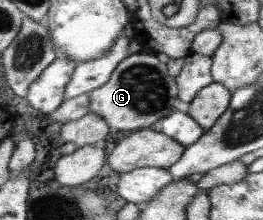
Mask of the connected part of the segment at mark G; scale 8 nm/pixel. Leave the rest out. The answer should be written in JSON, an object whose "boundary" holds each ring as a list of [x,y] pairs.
{"boundary":[[[138,52],[129,54],[126,59],[123,59],[116,66],[110,79],[102,87],[97,87],[88,94],[90,100],[89,111],[104,118],[110,127],[116,127],[118,131],[150,127],[152,123],[156,123],[159,119],[177,110],[174,107],[174,103],[178,100],[178,88],[175,76],[169,74],[167,63],[162,63],[156,55],[148,55],[147,53]]]}

